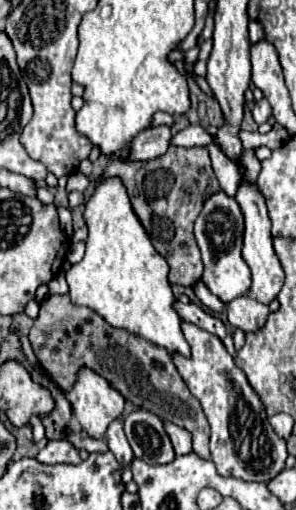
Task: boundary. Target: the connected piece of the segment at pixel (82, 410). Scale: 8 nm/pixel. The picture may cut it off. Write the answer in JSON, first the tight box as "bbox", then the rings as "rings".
{"bbox":[67,366,125,438],"rings":[[[87,366],[79,368],[77,380],[67,392],[67,400],[71,402],[73,418],[79,428],[93,438],[105,438],[109,422],[121,418],[125,404],[125,398]]]}

